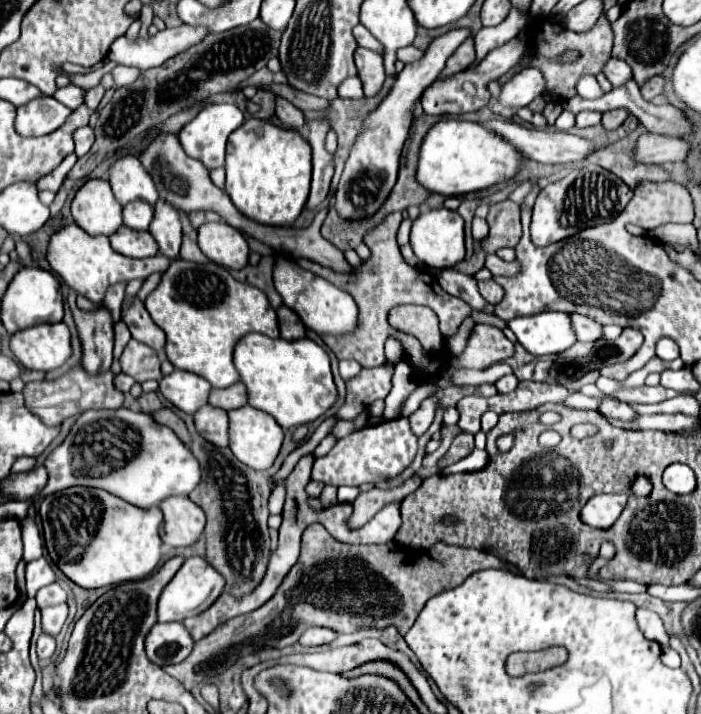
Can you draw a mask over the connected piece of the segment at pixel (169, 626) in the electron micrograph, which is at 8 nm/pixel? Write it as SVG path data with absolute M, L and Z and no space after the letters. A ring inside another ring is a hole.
M159 622L145 638L145 650L157 666L183 662L193 650L193 636L181 622Z

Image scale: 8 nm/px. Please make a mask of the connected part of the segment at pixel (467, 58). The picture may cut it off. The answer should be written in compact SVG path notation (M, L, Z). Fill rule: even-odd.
M465 40L457 50L455 54L447 60L447 66L449 68L449 74L453 72L461 72L461 70L467 70L469 64L475 60L475 48L473 48L473 40Z

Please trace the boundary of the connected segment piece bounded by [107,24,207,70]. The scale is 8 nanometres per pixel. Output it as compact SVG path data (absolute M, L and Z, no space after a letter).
M185 24L179 28L159 30L149 38L137 36L135 40L129 40L127 36L121 36L113 42L107 58L115 60L121 66L149 70L153 66L161 66L167 58L187 50L187 46L193 46L203 36L207 36L207 30Z

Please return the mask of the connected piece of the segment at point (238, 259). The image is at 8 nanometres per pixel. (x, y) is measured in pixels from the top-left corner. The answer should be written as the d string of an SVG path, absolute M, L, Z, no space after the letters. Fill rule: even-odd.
M205 222L197 228L197 240L199 240L199 248L201 252L221 264L221 266L229 266L229 268L243 268L247 264L249 258L249 246L245 236L225 224L225 222Z

